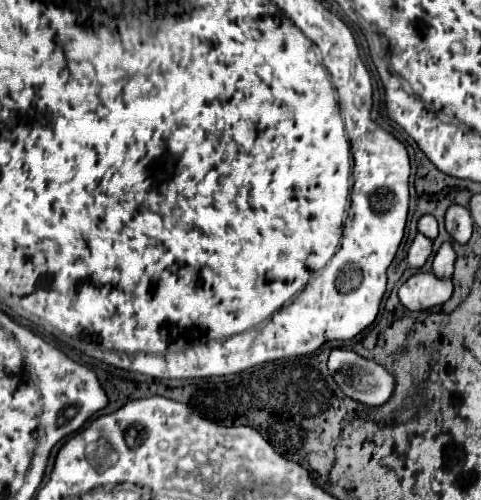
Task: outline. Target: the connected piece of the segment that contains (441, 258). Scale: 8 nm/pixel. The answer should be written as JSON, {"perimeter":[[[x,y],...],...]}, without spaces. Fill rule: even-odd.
{"perimeter":[[[443,242],[441,248],[437,250],[435,258],[433,258],[433,272],[437,276],[451,276],[453,274],[453,266],[455,266],[455,250],[453,250],[453,244],[451,242]]]}

